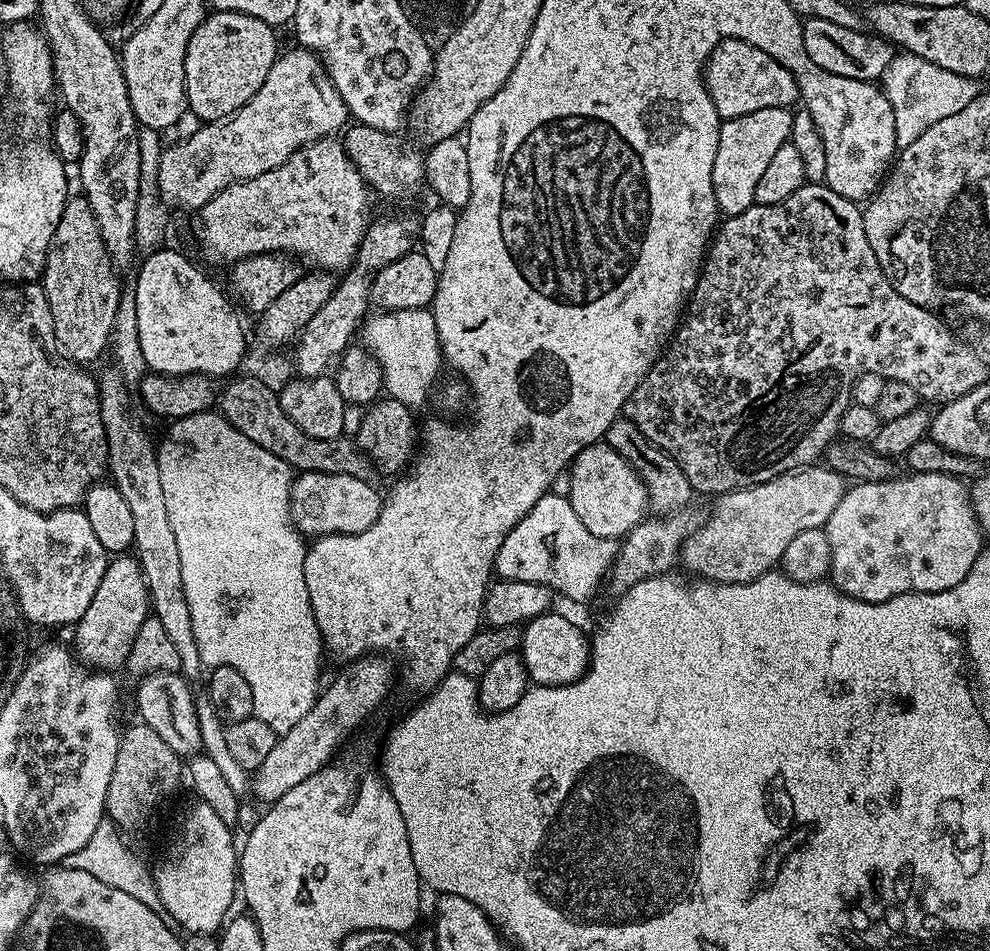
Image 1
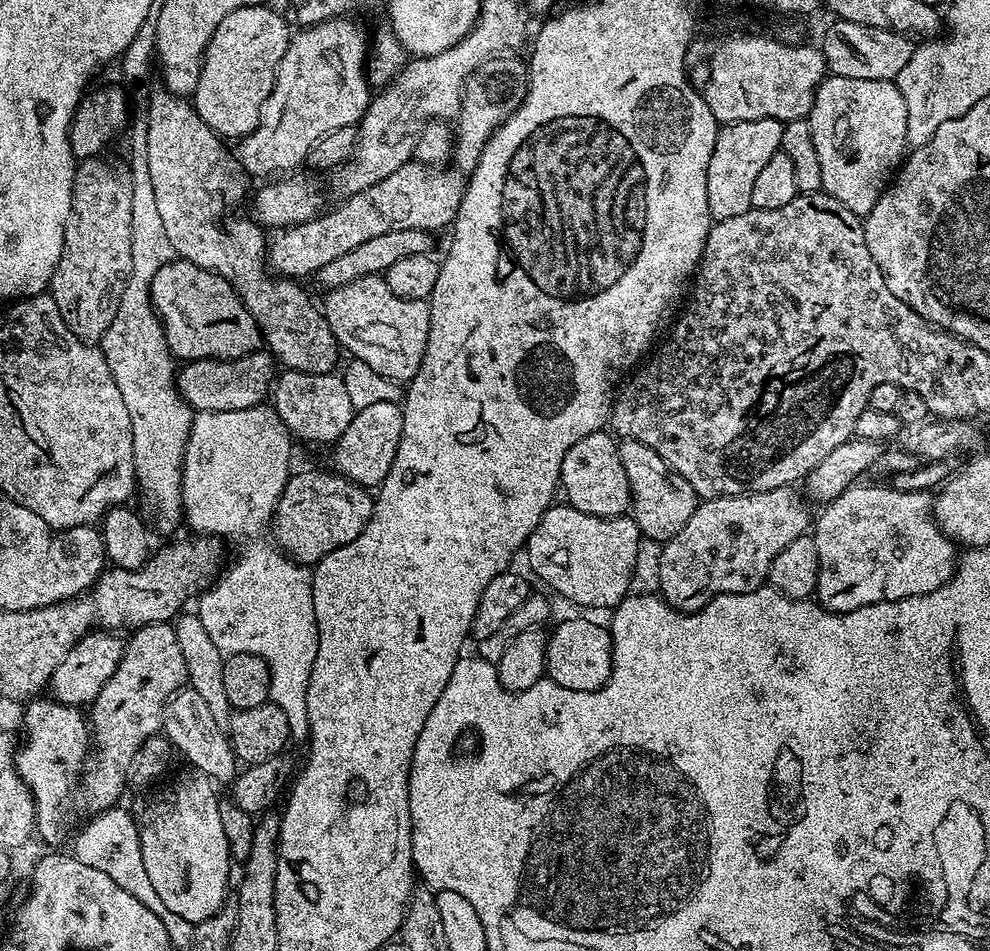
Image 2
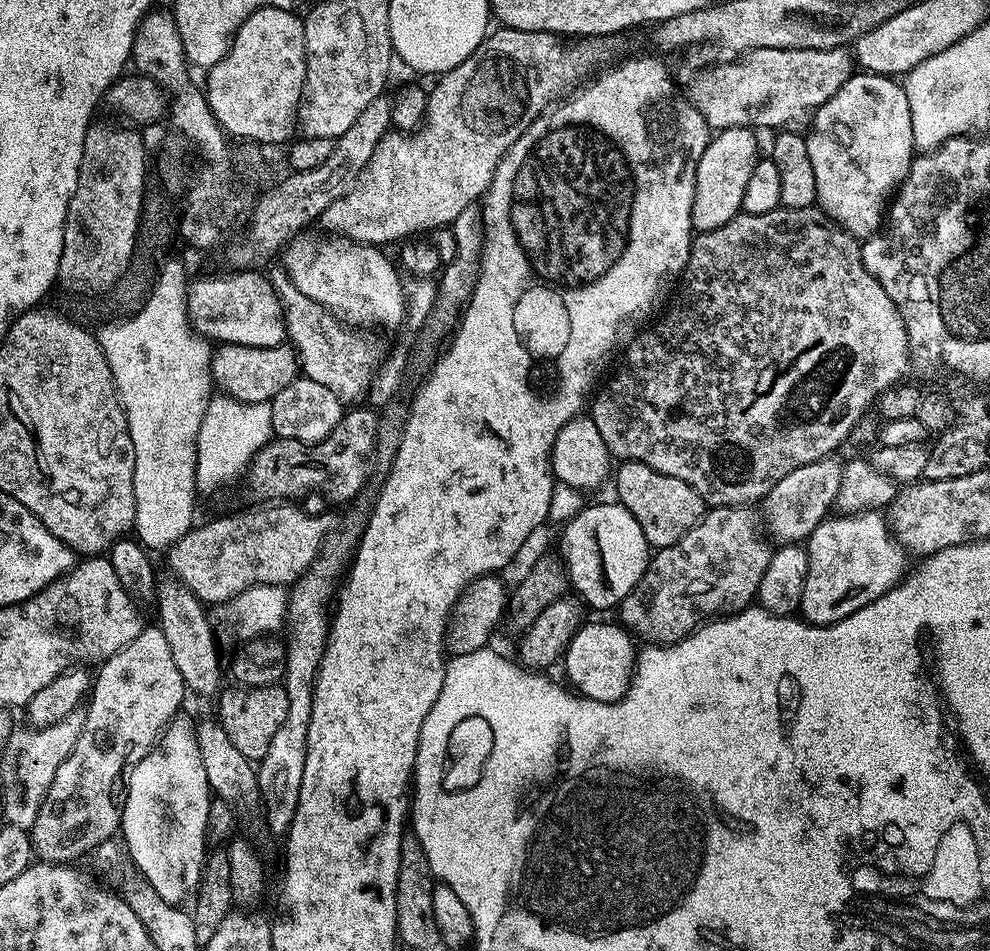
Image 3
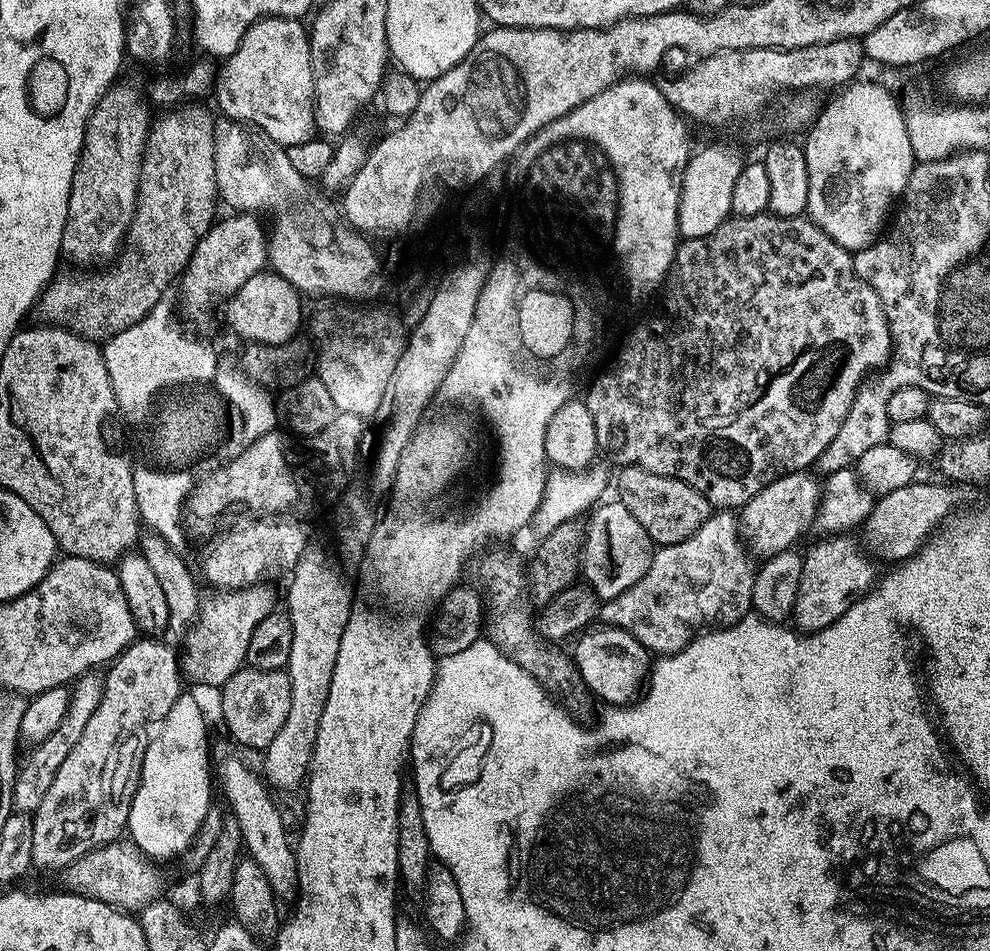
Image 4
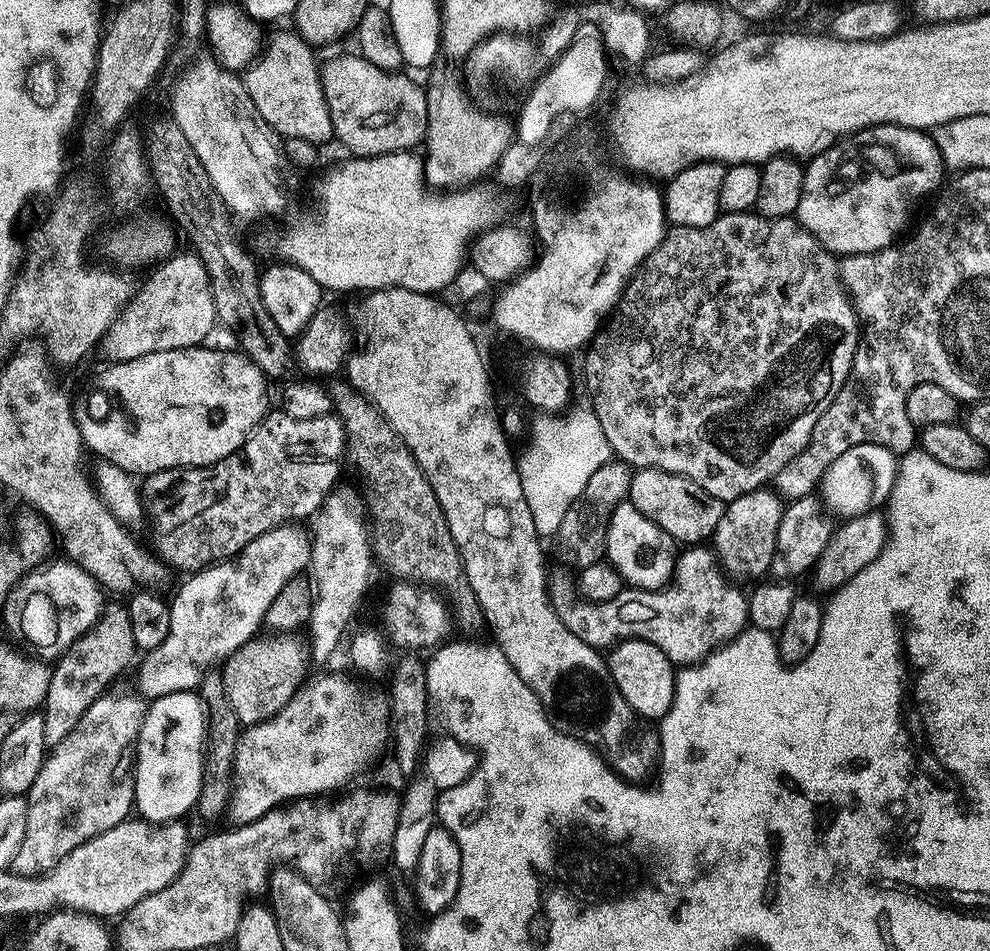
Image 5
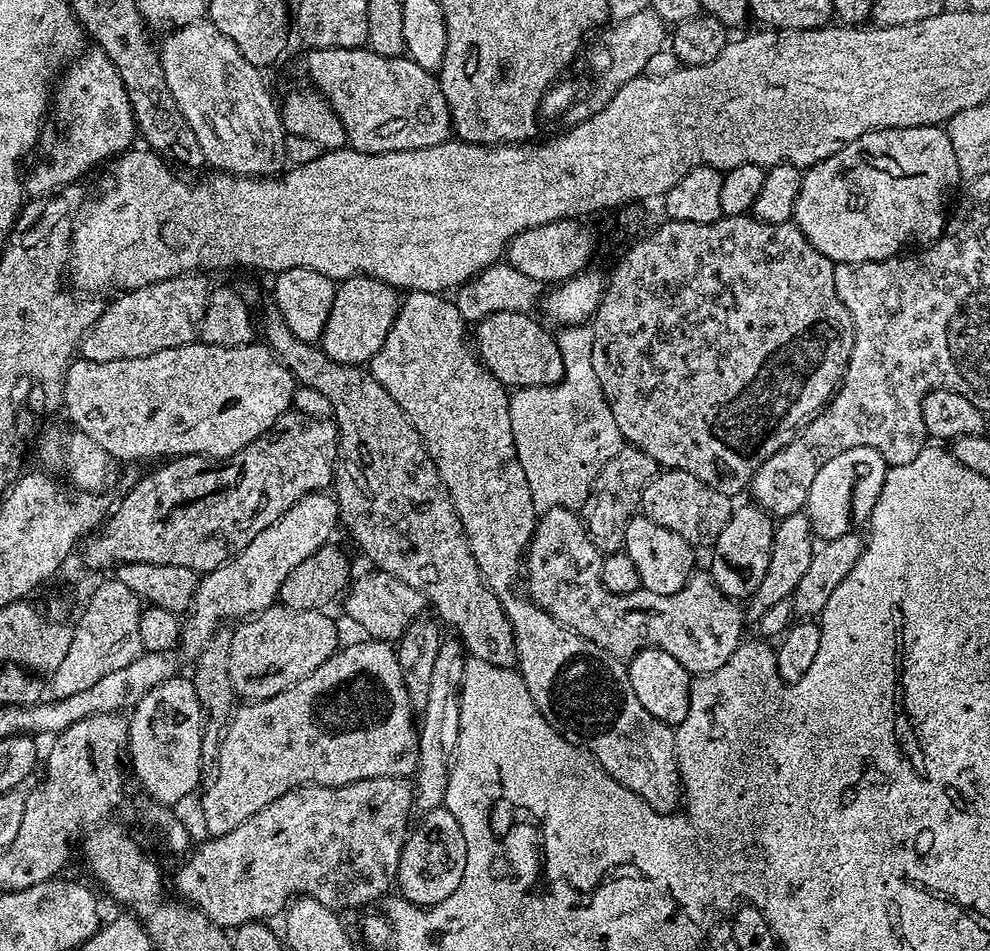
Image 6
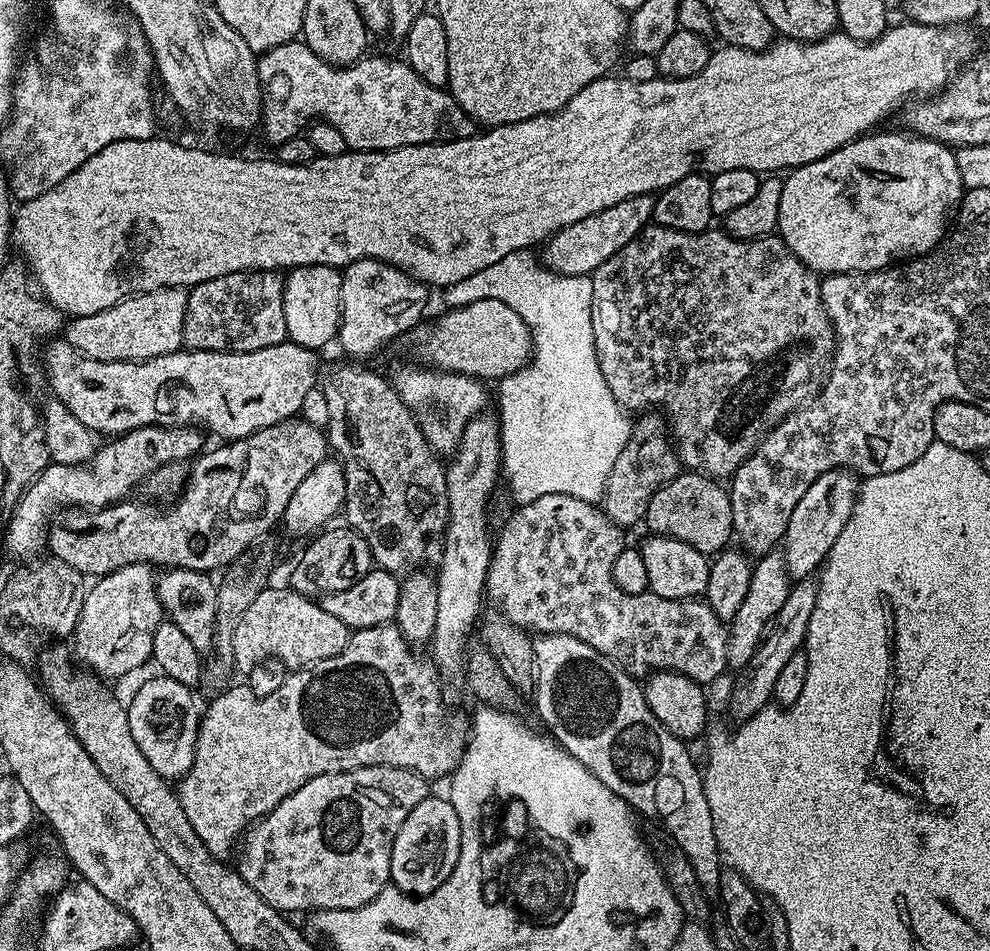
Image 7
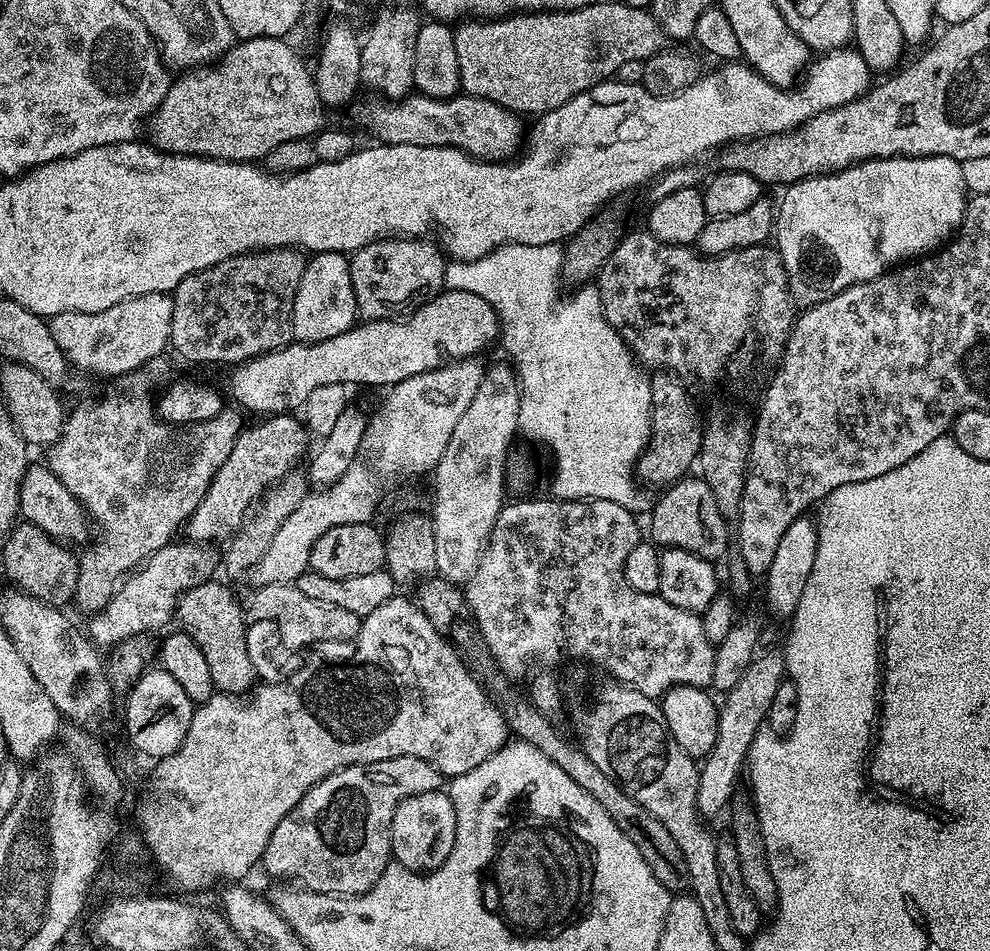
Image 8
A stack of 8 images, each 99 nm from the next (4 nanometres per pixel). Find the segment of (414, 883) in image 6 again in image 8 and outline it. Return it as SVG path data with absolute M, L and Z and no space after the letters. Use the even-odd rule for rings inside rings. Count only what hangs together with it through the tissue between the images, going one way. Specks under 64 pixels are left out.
M447 791L407 796L394 810L391 859L409 872L435 872L454 848L455 833L456 815Z

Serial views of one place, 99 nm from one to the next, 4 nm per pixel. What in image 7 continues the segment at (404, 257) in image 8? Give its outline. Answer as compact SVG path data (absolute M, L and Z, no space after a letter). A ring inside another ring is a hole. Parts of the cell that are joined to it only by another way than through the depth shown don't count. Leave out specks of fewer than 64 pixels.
M356 260L342 272L342 306L340 307L340 331L338 344L344 347L348 356L370 356L395 336L402 337L421 323L420 315L428 304L429 285L420 283L409 274L387 264L384 260Z

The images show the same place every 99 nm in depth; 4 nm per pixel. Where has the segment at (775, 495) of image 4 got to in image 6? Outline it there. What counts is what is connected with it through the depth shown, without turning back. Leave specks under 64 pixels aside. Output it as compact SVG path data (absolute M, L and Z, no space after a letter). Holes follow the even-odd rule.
M747 502L735 509L726 522L726 530L718 534L715 544L711 545L712 581L722 590L724 596L737 602L744 602L751 598L758 590L762 577L766 575L766 566L770 562L772 549L772 533L774 531L773 517L767 512L761 512L755 503Z

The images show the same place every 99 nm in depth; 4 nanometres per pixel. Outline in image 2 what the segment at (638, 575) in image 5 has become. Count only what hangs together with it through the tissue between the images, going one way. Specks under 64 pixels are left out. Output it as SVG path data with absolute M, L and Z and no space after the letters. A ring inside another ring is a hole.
M560 502L546 510L530 534L526 553L533 574L558 595L584 608L611 610L629 595L640 544L640 528L631 515L591 516L567 502Z

